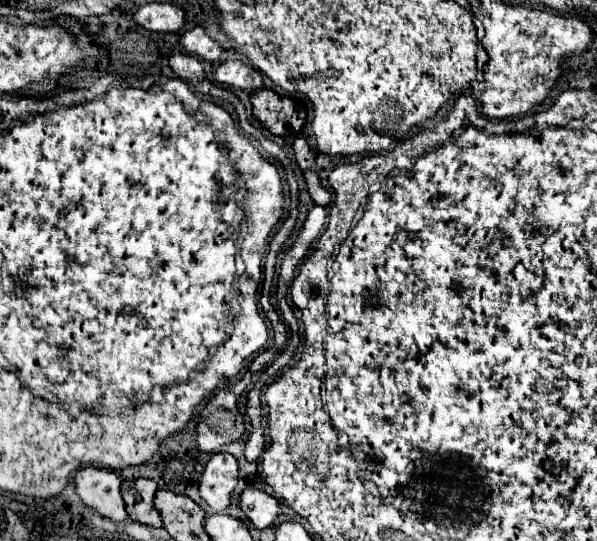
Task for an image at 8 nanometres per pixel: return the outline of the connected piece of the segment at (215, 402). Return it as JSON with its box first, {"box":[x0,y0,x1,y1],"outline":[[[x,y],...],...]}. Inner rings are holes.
{"box":[196,391,244,453],"outline":[[[218,391],[200,411],[196,423],[196,445],[200,451],[214,453],[218,447],[238,441],[244,429],[244,415],[238,411],[238,397],[230,391]]]}

